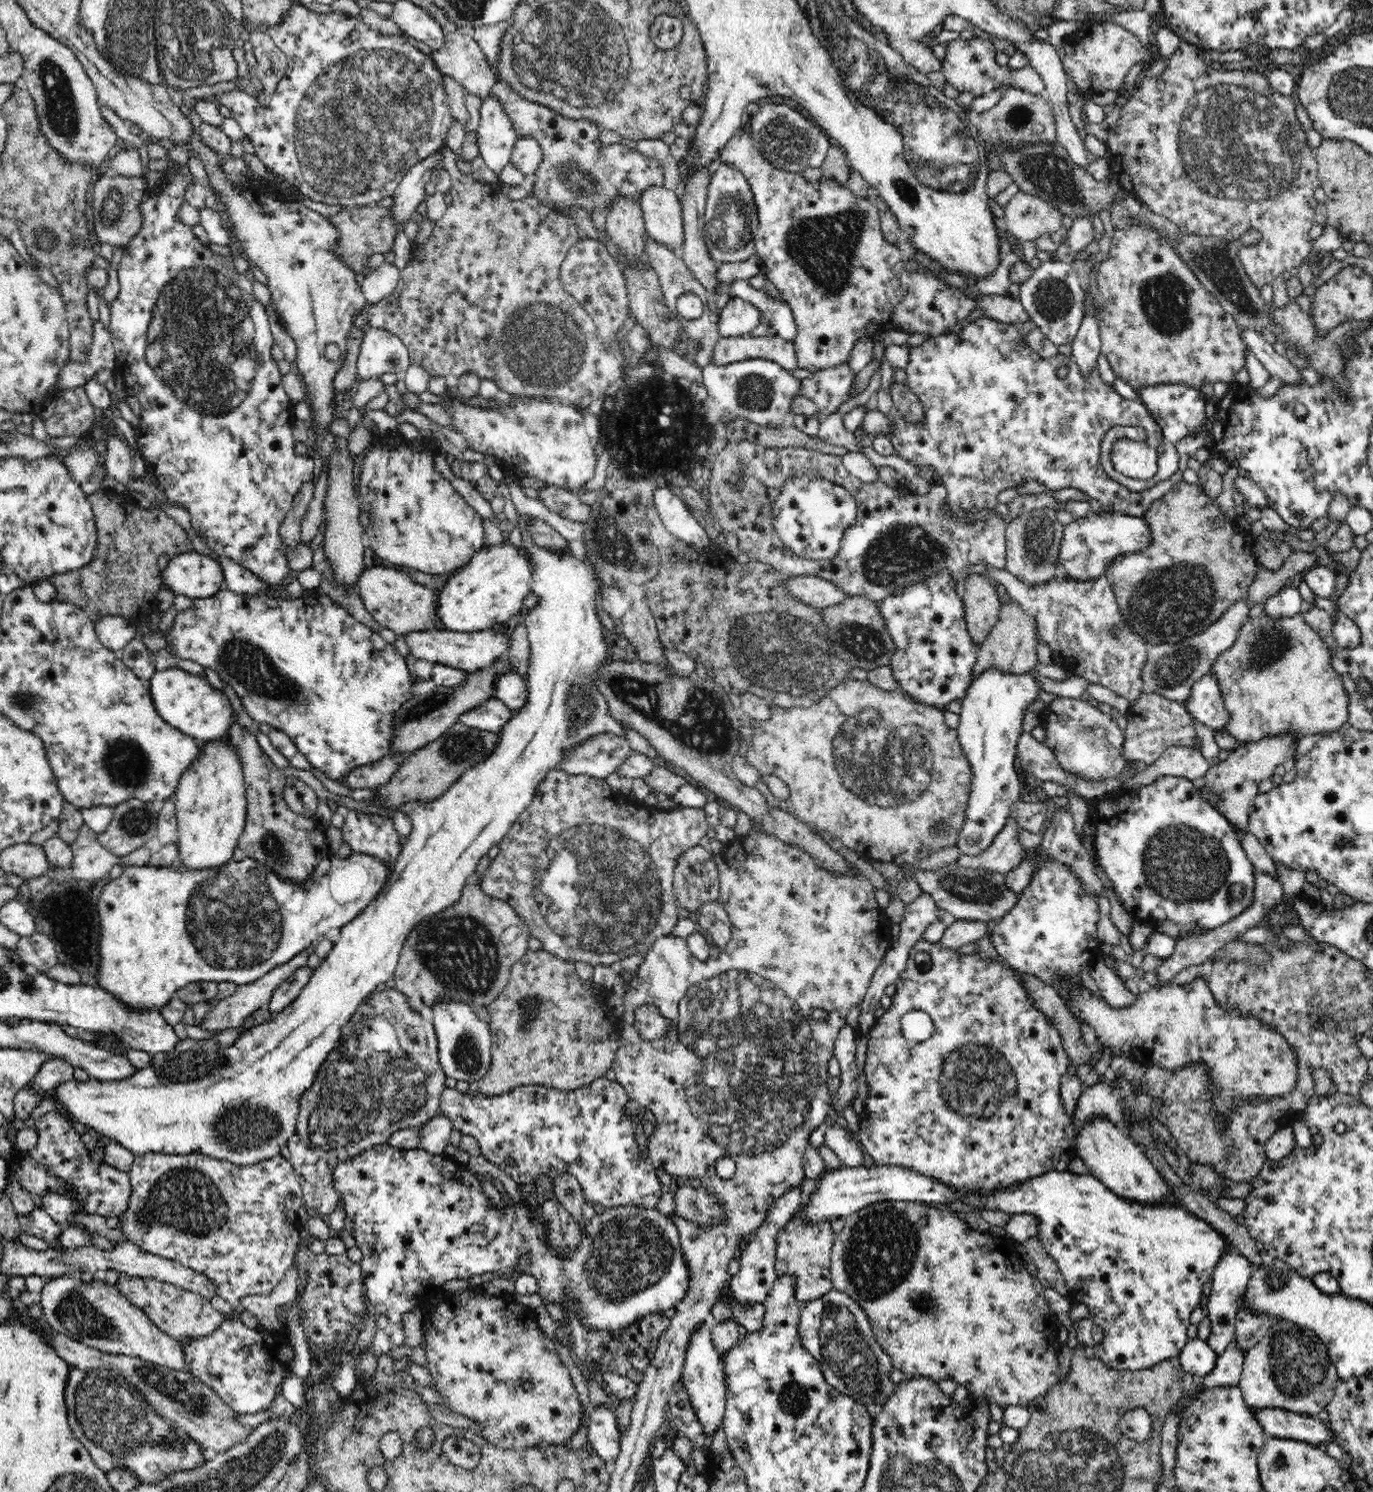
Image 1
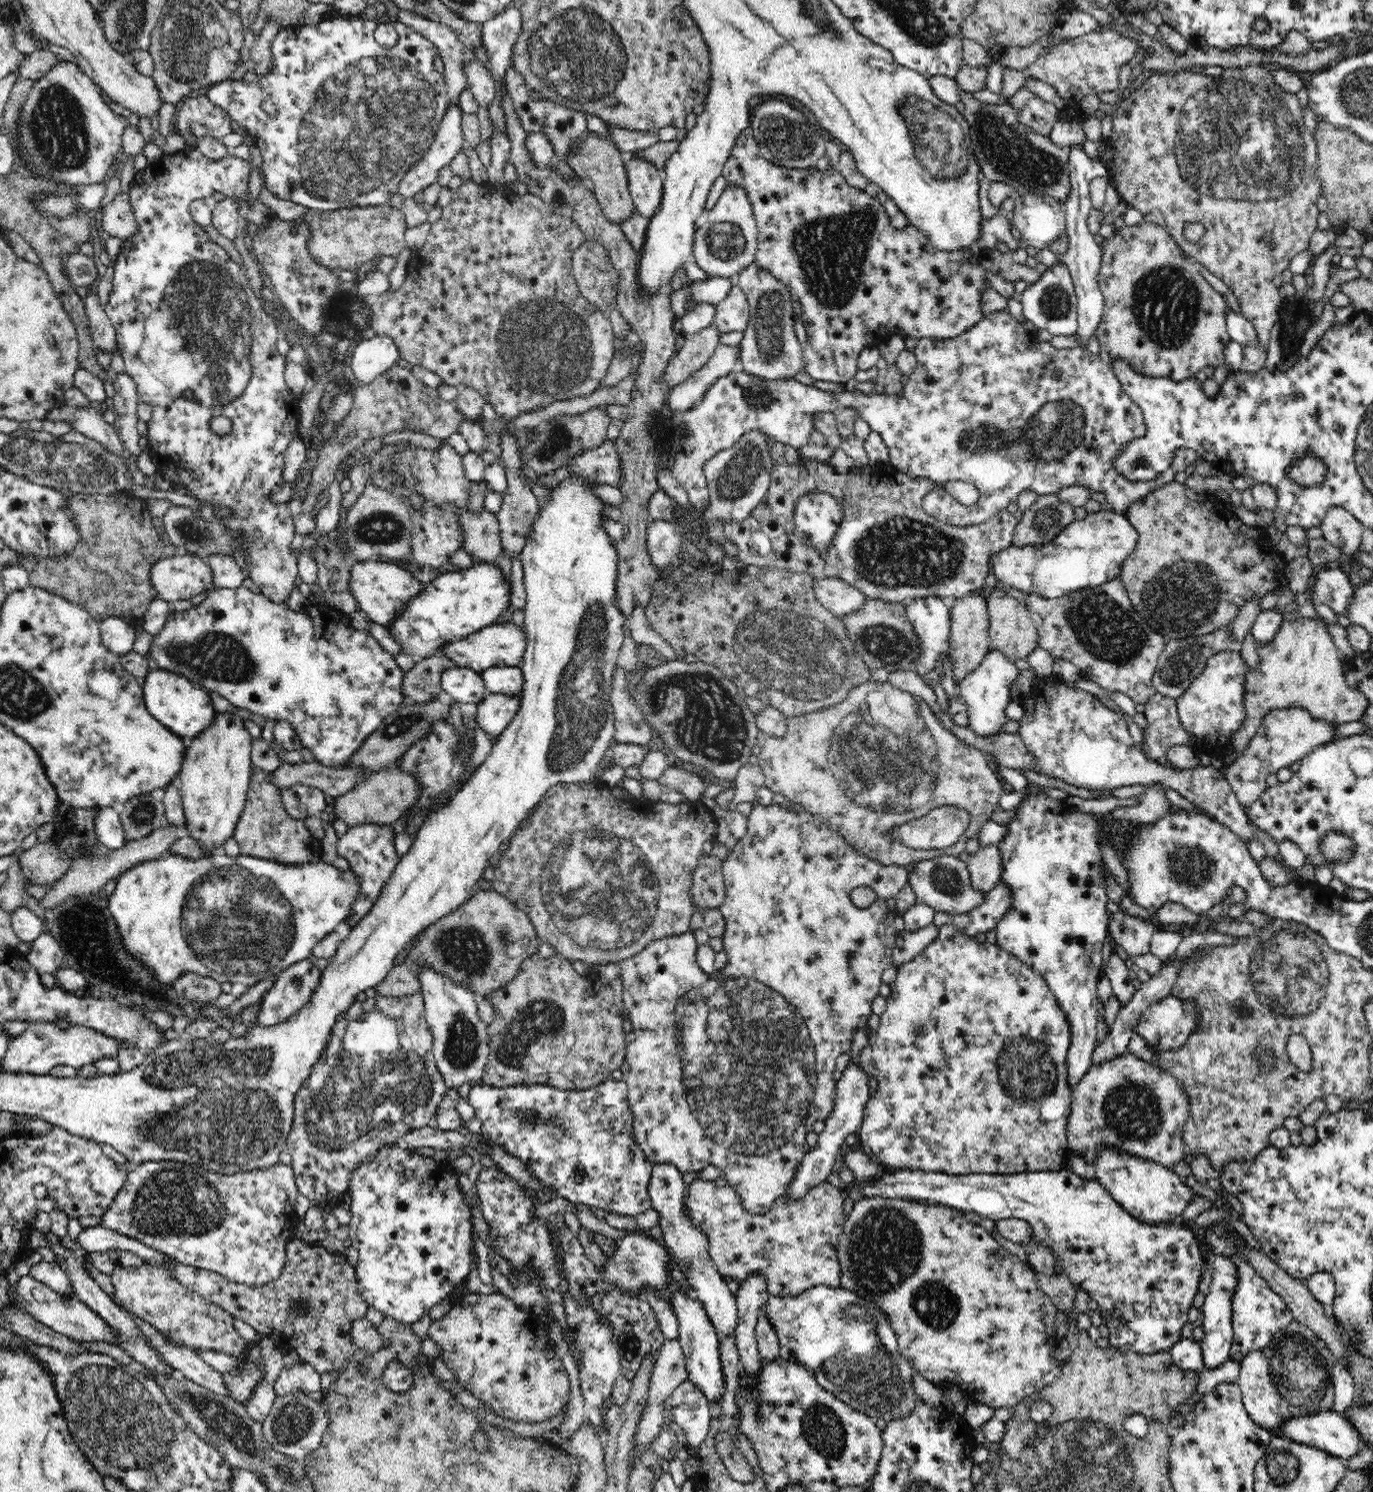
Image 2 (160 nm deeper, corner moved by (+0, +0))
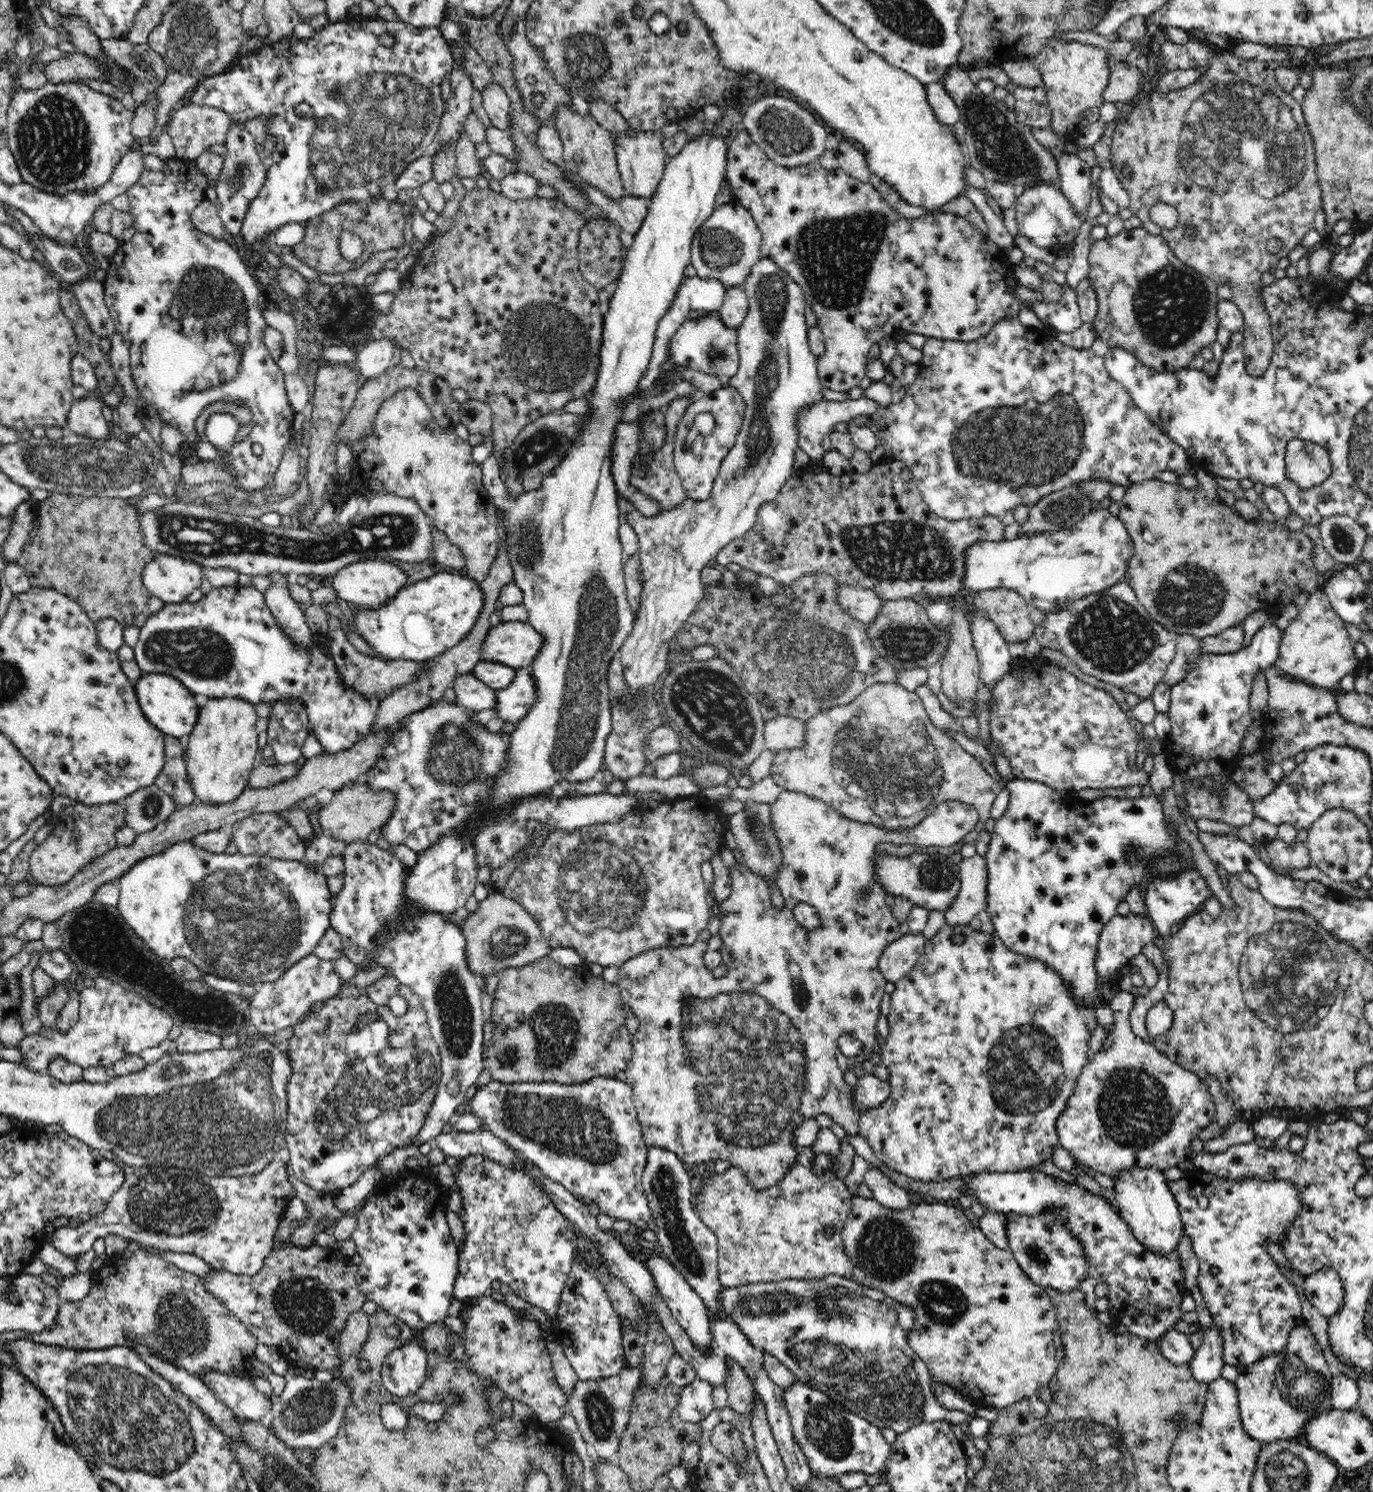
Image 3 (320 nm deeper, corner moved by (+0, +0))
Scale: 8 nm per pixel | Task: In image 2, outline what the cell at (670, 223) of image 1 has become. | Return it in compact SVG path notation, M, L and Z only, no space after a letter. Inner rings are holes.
M646 159L624 160L636 212L650 220L662 202L663 173Z

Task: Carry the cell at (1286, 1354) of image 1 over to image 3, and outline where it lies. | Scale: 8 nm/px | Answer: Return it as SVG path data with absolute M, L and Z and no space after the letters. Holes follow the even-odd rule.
M1306 1325L1293 1328L1288 1334L1287 1346L1282 1352L1263 1357L1252 1365L1239 1367L1239 1375L1234 1383L1238 1389L1239 1409L1245 1431L1254 1440L1260 1440L1262 1446L1282 1439L1301 1440L1302 1428L1306 1426L1306 1422L1333 1409L1331 1376L1322 1348L1314 1337L1312 1329Z

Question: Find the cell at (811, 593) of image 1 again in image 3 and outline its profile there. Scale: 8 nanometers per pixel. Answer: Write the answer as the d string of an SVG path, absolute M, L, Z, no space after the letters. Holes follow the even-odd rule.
M838 583L834 598L838 606L861 623L874 622L878 616L878 610L882 608L883 601L876 592L850 585Z

